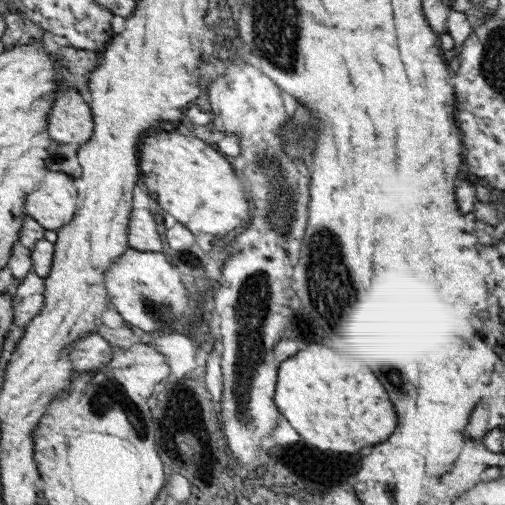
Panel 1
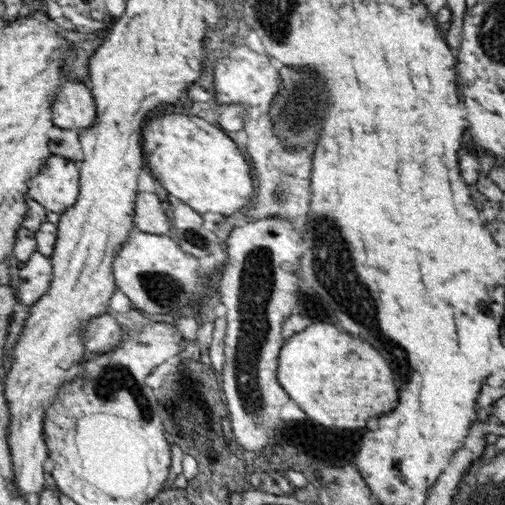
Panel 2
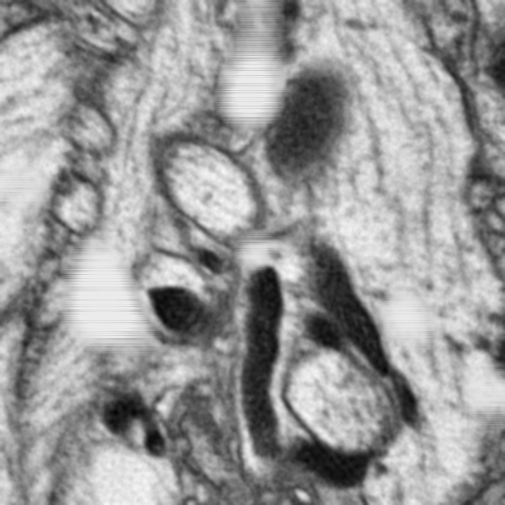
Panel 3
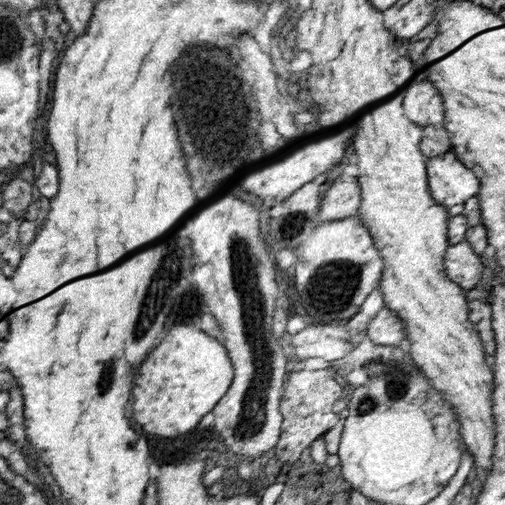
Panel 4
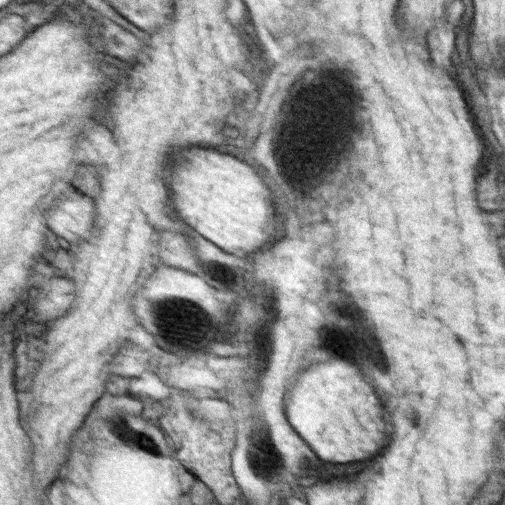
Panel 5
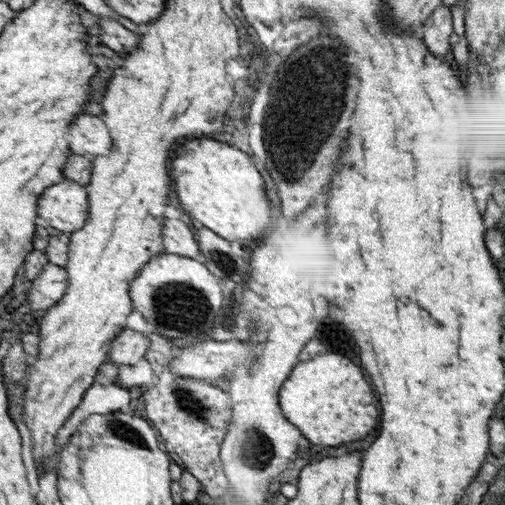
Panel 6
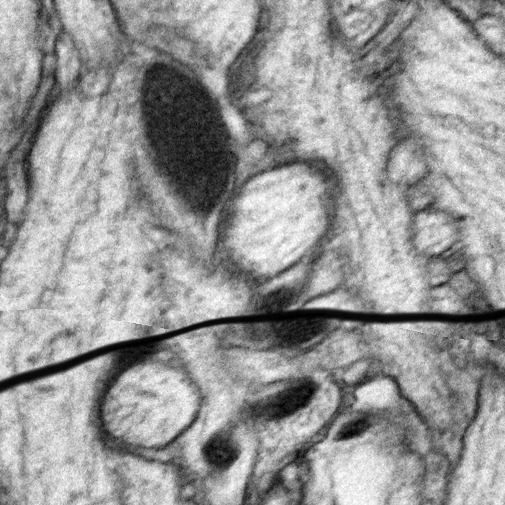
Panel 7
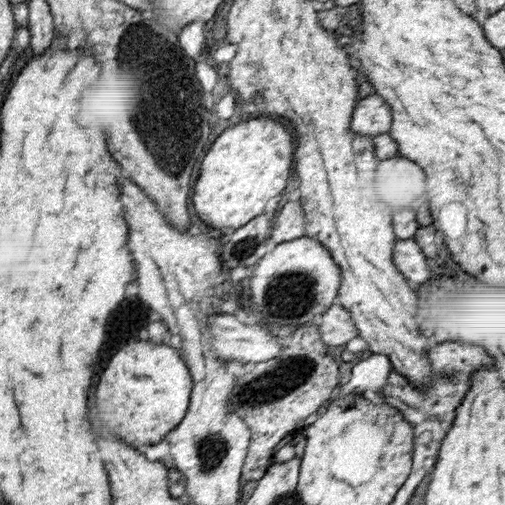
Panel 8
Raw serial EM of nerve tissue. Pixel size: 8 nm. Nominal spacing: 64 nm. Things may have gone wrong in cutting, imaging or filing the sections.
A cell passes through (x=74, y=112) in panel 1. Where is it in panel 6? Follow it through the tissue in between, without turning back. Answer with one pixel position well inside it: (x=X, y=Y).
(x=93, y=138)

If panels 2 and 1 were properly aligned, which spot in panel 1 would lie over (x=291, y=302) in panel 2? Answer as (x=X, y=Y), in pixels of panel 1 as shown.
(x=291, y=327)

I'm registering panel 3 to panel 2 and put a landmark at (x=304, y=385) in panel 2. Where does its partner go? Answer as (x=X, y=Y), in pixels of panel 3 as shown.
(x=308, y=403)

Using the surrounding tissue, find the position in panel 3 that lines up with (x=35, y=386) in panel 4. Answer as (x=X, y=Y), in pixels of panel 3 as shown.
(x=481, y=427)

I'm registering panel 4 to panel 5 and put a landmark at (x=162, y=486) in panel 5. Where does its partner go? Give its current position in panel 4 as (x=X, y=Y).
(x=353, y=446)

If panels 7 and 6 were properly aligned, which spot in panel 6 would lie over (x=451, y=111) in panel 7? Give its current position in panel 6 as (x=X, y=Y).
(x=43, y=94)

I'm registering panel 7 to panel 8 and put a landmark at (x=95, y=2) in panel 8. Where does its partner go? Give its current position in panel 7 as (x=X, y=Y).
(x=116, y=45)

